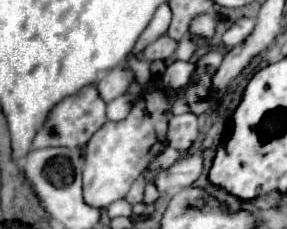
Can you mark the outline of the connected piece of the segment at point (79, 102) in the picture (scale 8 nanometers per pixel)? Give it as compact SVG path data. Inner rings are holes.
M96 85L84 87L84 91L62 99L48 115L46 123L34 137L34 147L70 147L86 145L88 139L106 123L106 103L96 95Z

